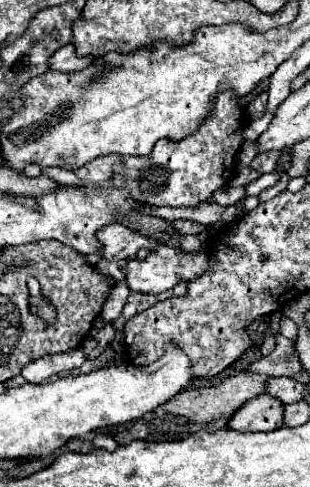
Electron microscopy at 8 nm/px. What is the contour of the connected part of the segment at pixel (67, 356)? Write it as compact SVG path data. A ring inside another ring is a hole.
M79 347L68 352L38 358L34 362L26 364L20 374L30 384L44 384L48 378L52 378L56 374L62 374L62 372L68 372L68 370L74 370L74 368L80 368L84 364L84 360L86 360L84 358L84 352Z

